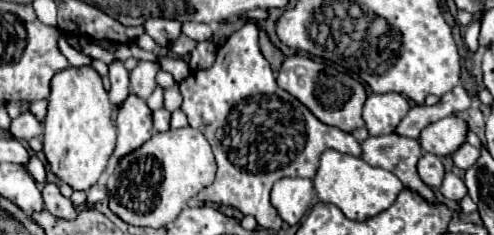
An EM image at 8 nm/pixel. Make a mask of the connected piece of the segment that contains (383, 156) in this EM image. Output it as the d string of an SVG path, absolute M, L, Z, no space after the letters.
M397 134L369 136L361 144L361 150L363 150L361 158L367 164L393 172L403 182L405 188L411 188L413 192L421 194L431 202L437 200L433 190L417 174L417 160L423 156L423 150L417 140Z

